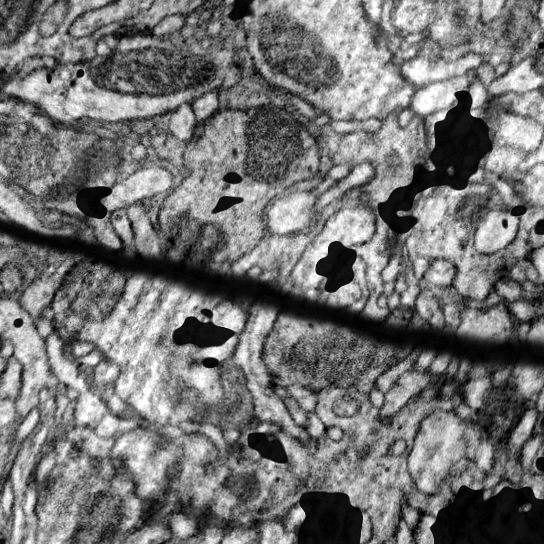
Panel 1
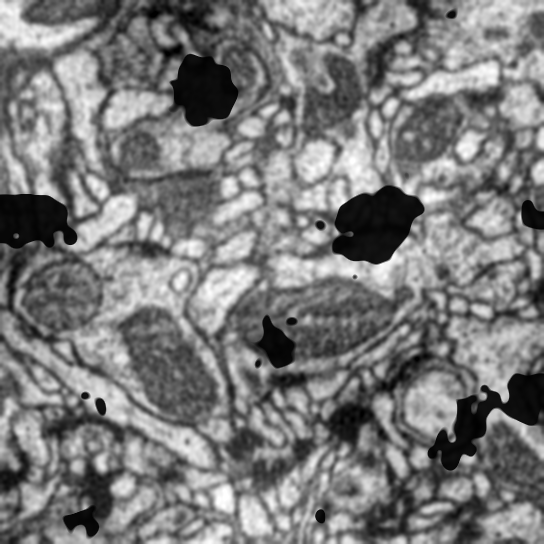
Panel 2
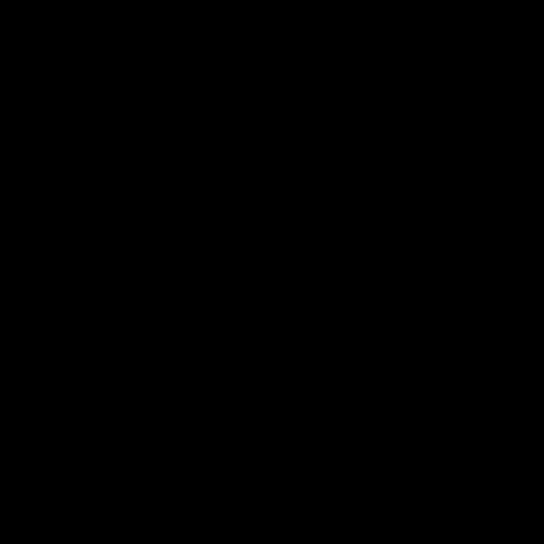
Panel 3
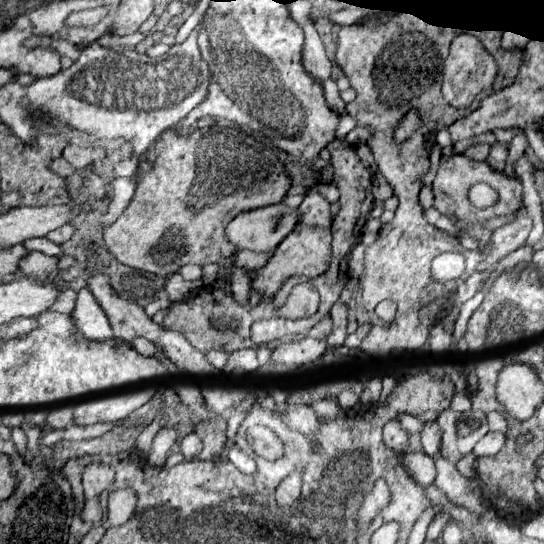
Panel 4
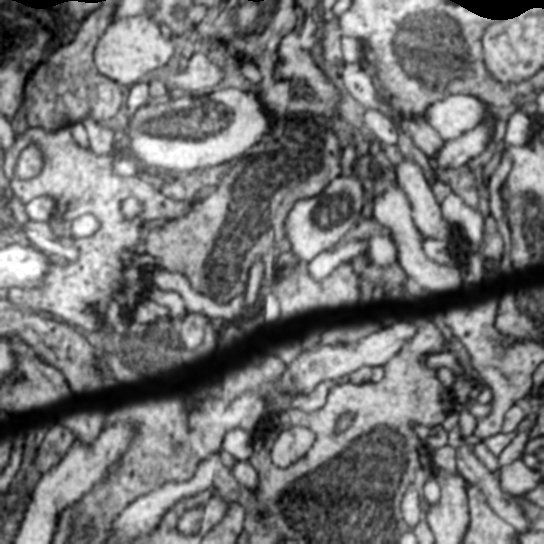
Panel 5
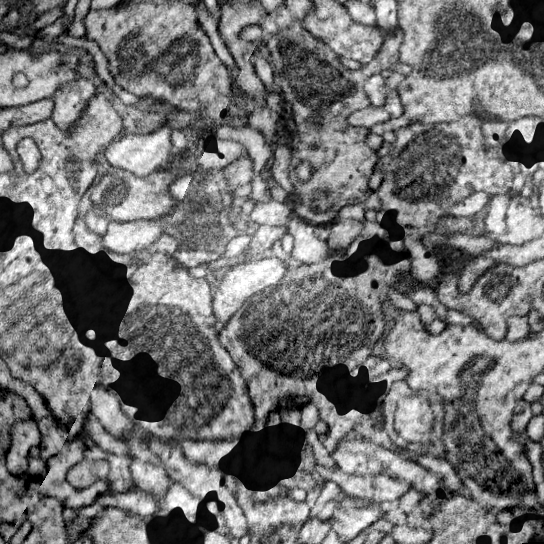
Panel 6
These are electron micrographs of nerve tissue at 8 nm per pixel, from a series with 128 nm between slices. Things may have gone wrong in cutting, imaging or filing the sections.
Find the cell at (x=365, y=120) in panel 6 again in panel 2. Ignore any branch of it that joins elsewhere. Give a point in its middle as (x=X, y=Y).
(x=380, y=91)

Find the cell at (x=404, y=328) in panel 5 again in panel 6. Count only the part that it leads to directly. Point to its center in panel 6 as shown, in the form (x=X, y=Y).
(x=525, y=224)

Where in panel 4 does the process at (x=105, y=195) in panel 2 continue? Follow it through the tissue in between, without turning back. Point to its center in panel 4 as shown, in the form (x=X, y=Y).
(x=59, y=237)

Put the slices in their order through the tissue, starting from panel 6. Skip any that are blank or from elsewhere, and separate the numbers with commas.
6, 2, 1, 4, 5

